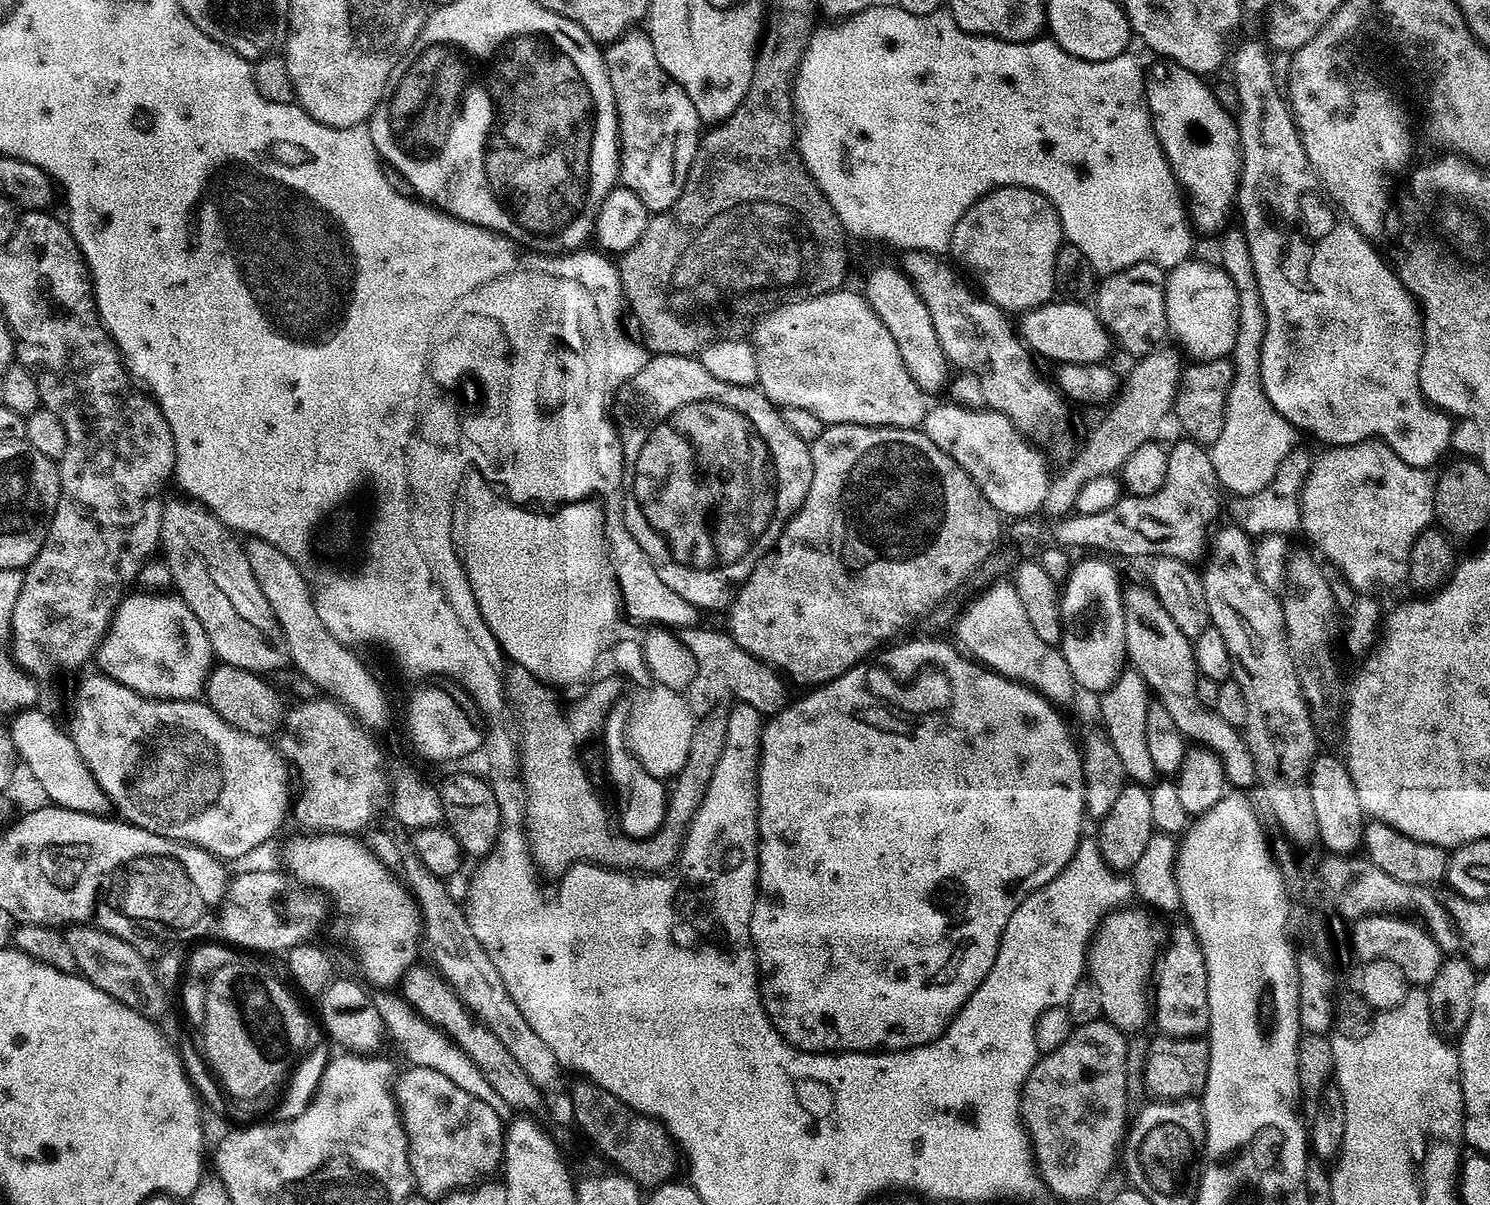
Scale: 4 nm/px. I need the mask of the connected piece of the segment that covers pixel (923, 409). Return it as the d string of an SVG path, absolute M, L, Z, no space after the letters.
M837 290L821 296L811 296L805 300L789 301L787 304L781 304L774 308L757 323L754 329L754 343L757 347L758 374L756 379L760 391L780 408L802 406L802 410L810 410L810 414L818 414L818 418L824 421L825 425L870 424L893 428L916 428L923 425L924 415L928 413L930 407L929 397L918 386L918 382L914 382L914 378L910 378L910 370L906 370L906 366L902 362L902 354L898 354L898 346L894 343L894 338L890 338L890 330L886 330L886 326L882 326L882 318L878 318L878 314L874 314L867 299L859 291L856 291L857 293L848 291Z

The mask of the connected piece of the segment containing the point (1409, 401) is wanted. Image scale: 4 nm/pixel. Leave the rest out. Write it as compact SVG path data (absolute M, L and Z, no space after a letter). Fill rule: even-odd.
M1263 39L1260 40L1244 40L1240 45L1235 45L1234 51L1230 56L1230 68L1232 64L1232 73L1230 79L1232 83L1238 86L1238 127L1240 129L1240 189L1236 192L1235 207L1240 208L1239 223L1246 234L1246 242L1250 242L1250 258L1254 262L1254 274L1258 278L1258 286L1260 287L1260 297L1262 298L1262 306L1266 314L1266 334L1262 338L1262 358L1260 359L1260 377L1262 378L1262 386L1266 390L1266 398L1270 398L1270 402L1274 406L1274 410L1278 410L1278 414L1282 414L1282 418L1286 418L1301 433L1309 432L1316 440L1321 440L1324 446L1339 446L1342 444L1360 444L1363 440L1381 440L1386 446L1390 446L1390 450L1394 450L1394 454L1398 454L1398 458L1402 458L1402 462L1406 462L1412 468L1431 469L1431 464L1443 454L1448 448L1448 443L1452 440L1452 423L1453 417L1447 412L1440 411L1439 408L1433 408L1428 401L1424 399L1422 390L1420 389L1420 359L1424 353L1424 329L1422 327L1422 317L1416 300L1406 290L1406 286L1401 282L1400 277L1396 275L1393 265L1388 264L1382 257L1376 253L1376 248L1369 237L1362 235L1358 229L1349 222L1347 216L1338 211L1337 205L1333 203L1327 192L1324 190L1323 184L1316 176L1316 172L1312 169L1312 163L1306 156L1306 150L1302 146L1302 138L1300 131L1296 128L1296 120L1292 117L1292 110L1289 101L1286 99L1285 93L1276 85L1276 68L1272 65L1273 53L1270 51L1269 45Z

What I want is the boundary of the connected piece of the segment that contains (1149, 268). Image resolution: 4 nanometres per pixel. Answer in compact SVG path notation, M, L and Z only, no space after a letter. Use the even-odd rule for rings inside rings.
M1142 262L1121 272L1109 272L1099 281L1095 289L1094 307L1100 316L1101 322L1107 326L1124 346L1132 358L1148 355L1153 348L1161 343L1160 340L1168 332L1168 319L1166 318L1166 298L1164 297L1164 285L1166 283L1165 269L1156 264Z

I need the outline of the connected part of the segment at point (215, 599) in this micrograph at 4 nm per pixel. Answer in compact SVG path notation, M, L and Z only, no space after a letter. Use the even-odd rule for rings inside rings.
M169 499L164 508L160 531L162 560L170 570L175 591L180 599L186 602L186 606L190 606L190 610L194 610L198 622L202 622L202 630L206 630L206 638L210 642L215 659L222 664L261 674L269 674L268 672L274 671L275 668L287 665L288 647L284 635L274 618L274 610L270 610L270 602L266 602L262 590L258 590L258 582L254 582L254 570L250 570L245 545L239 544L232 537L235 536L233 529L226 527L203 504L179 499Z

